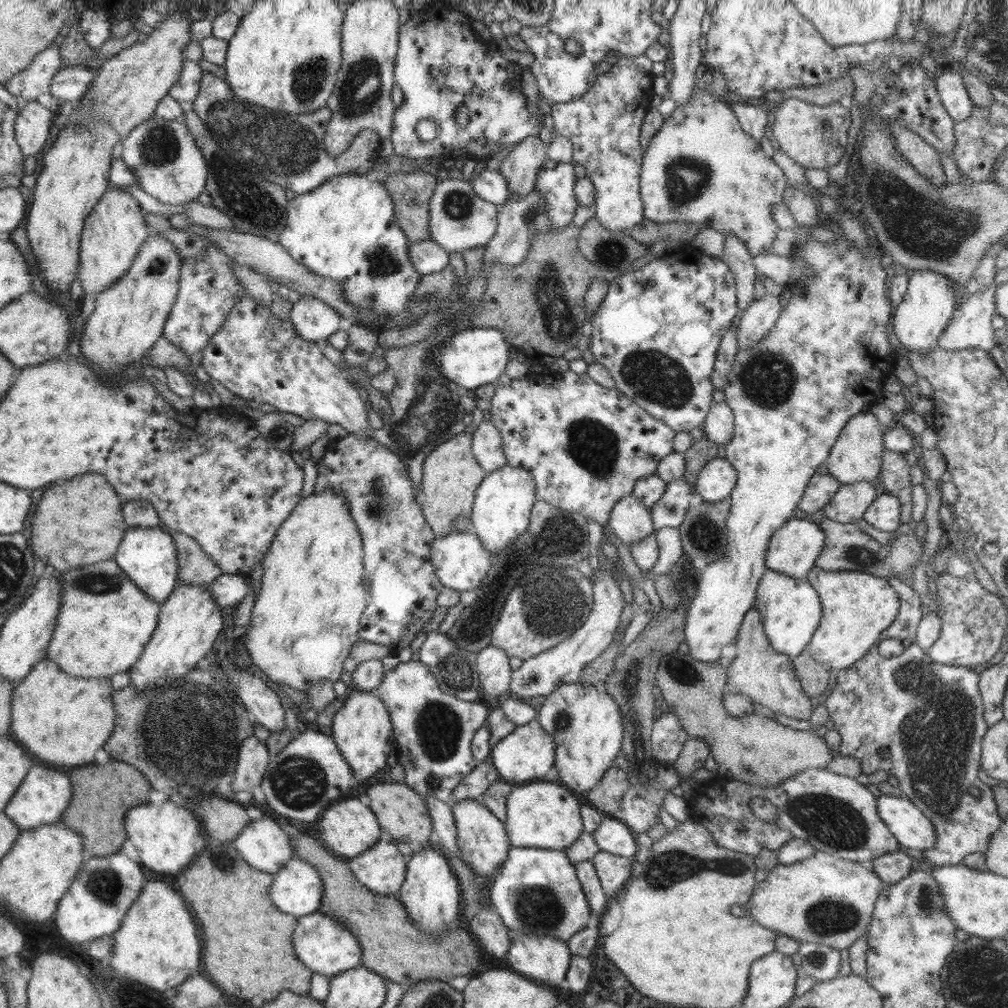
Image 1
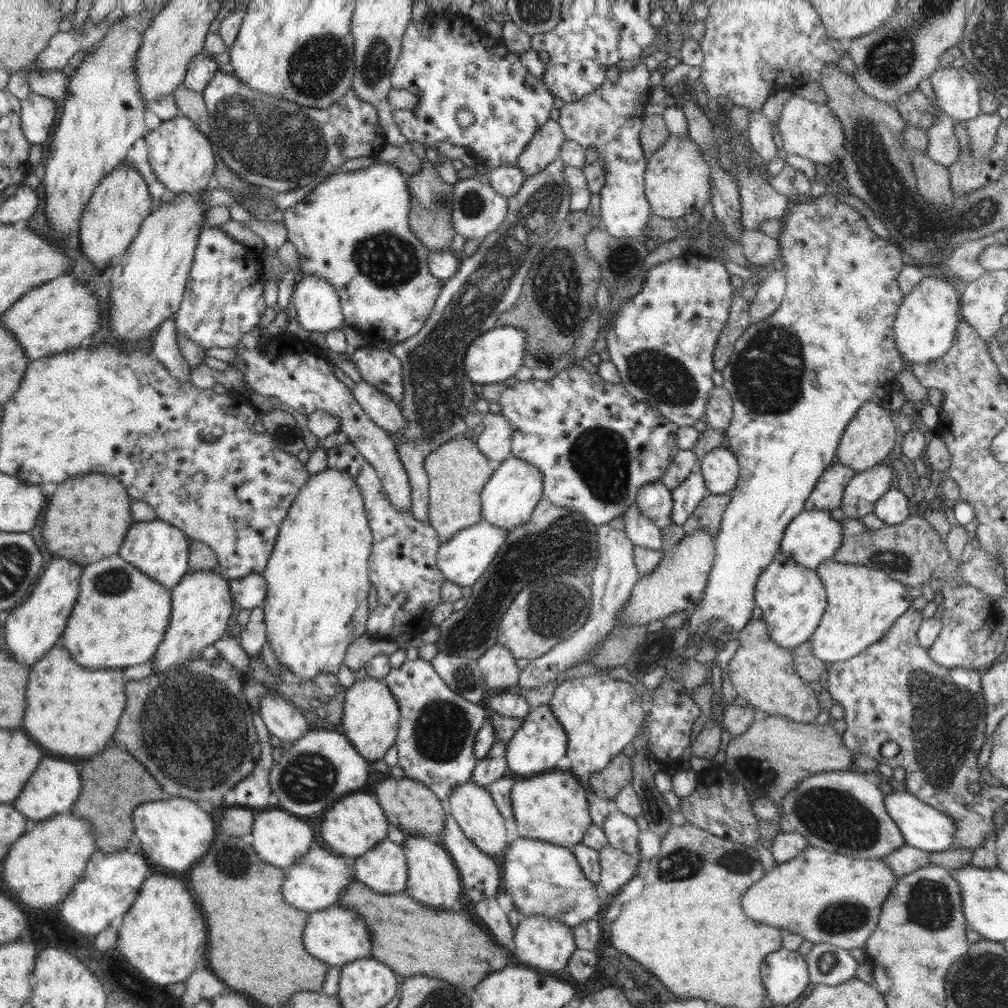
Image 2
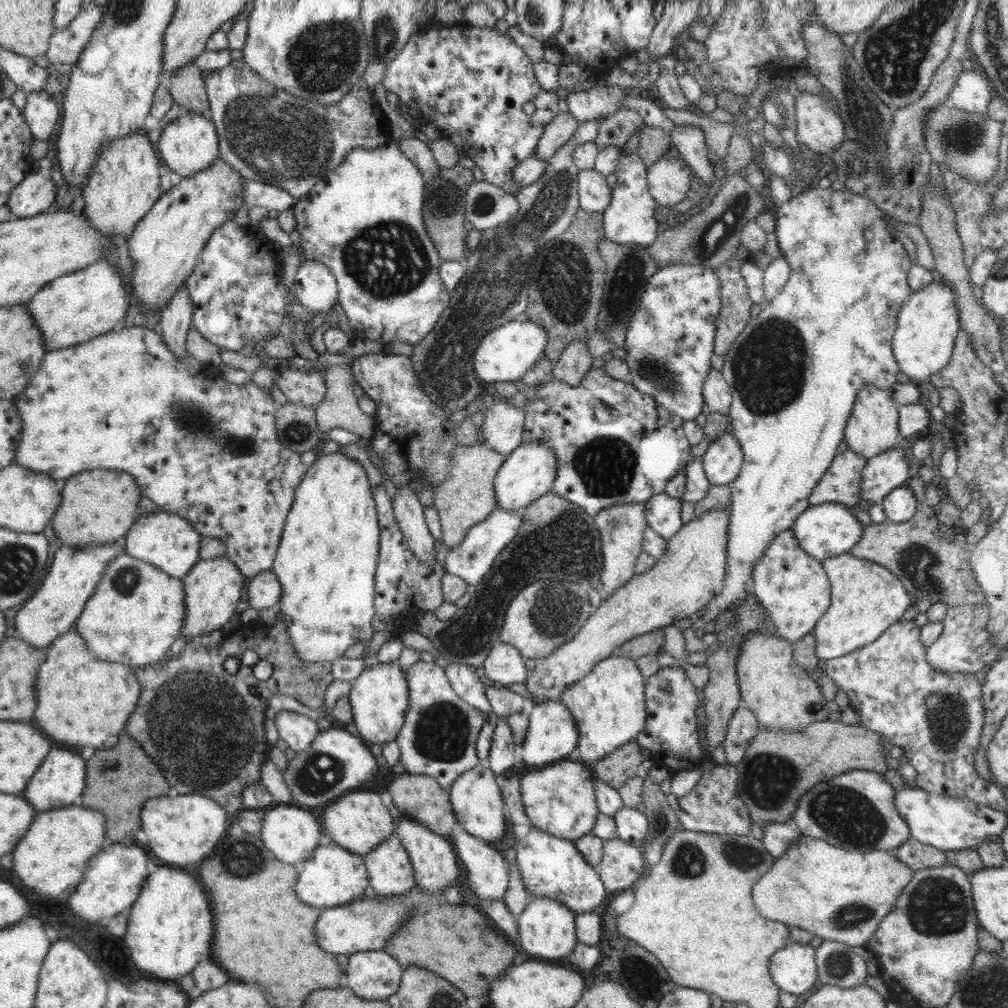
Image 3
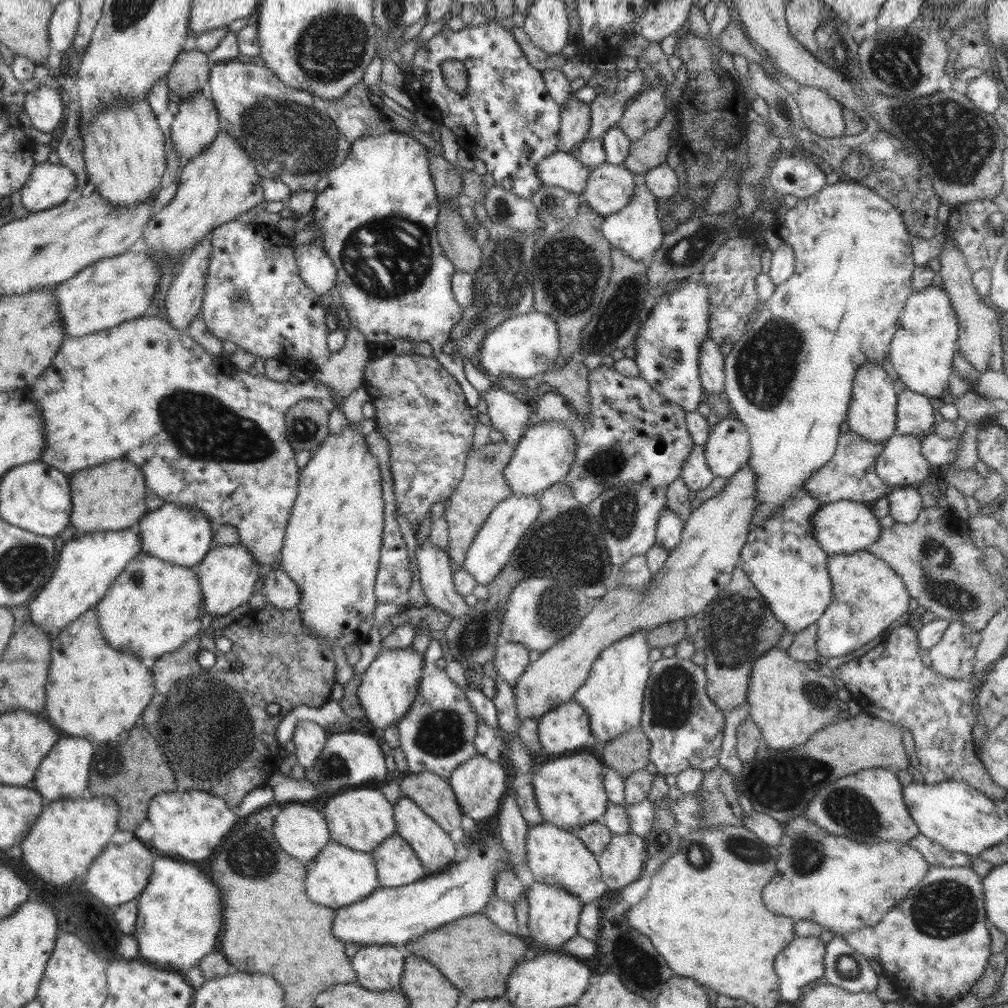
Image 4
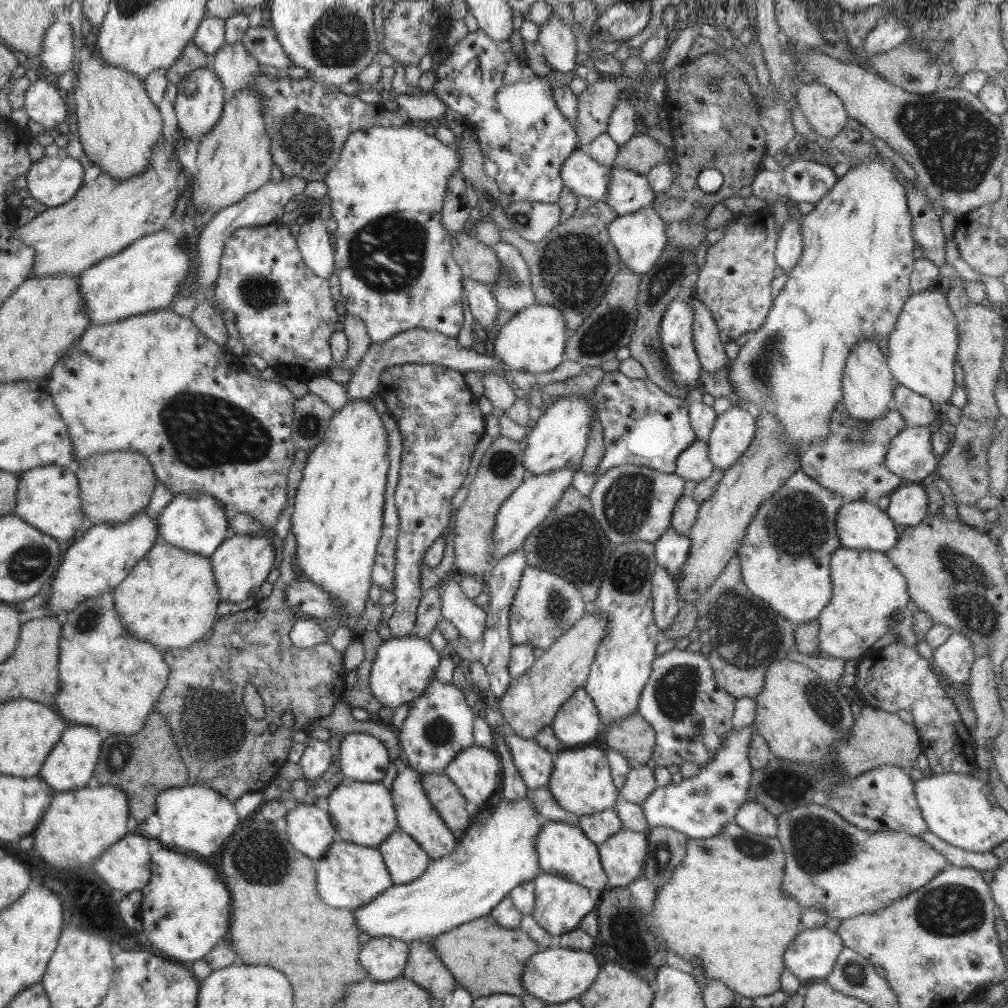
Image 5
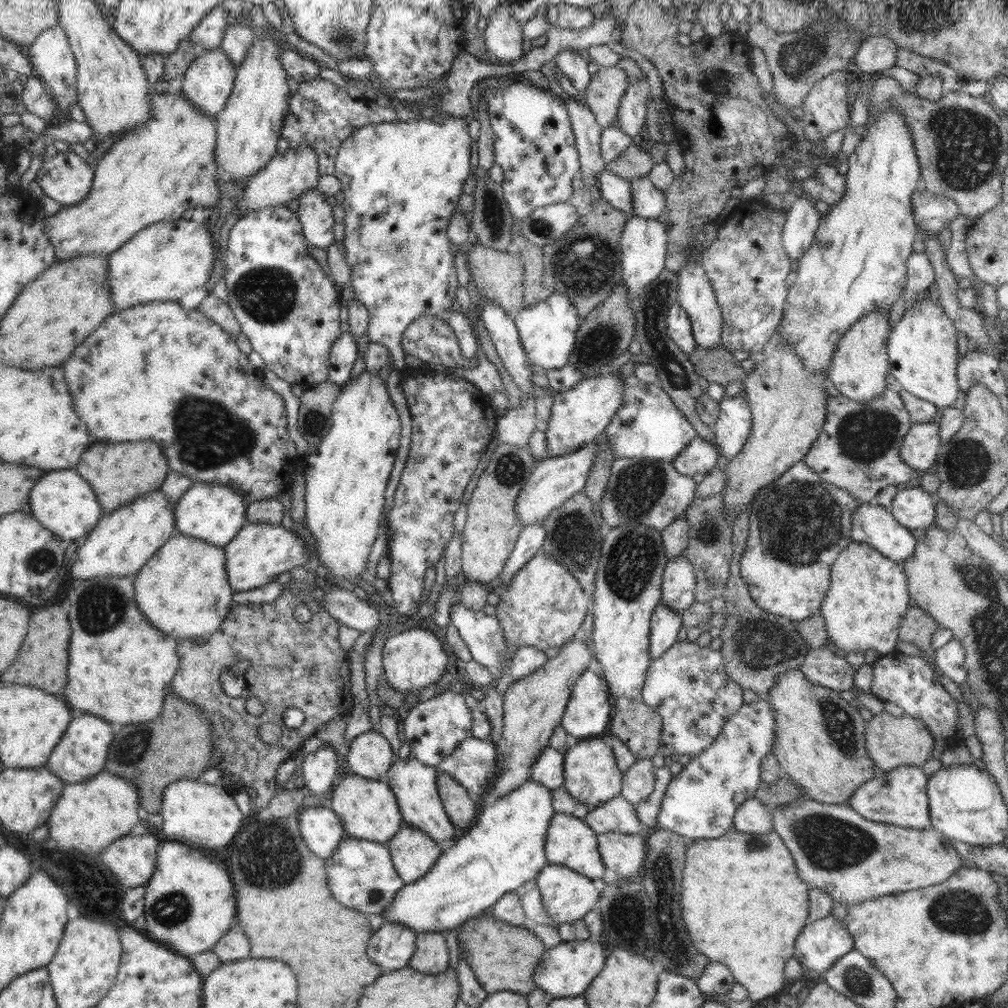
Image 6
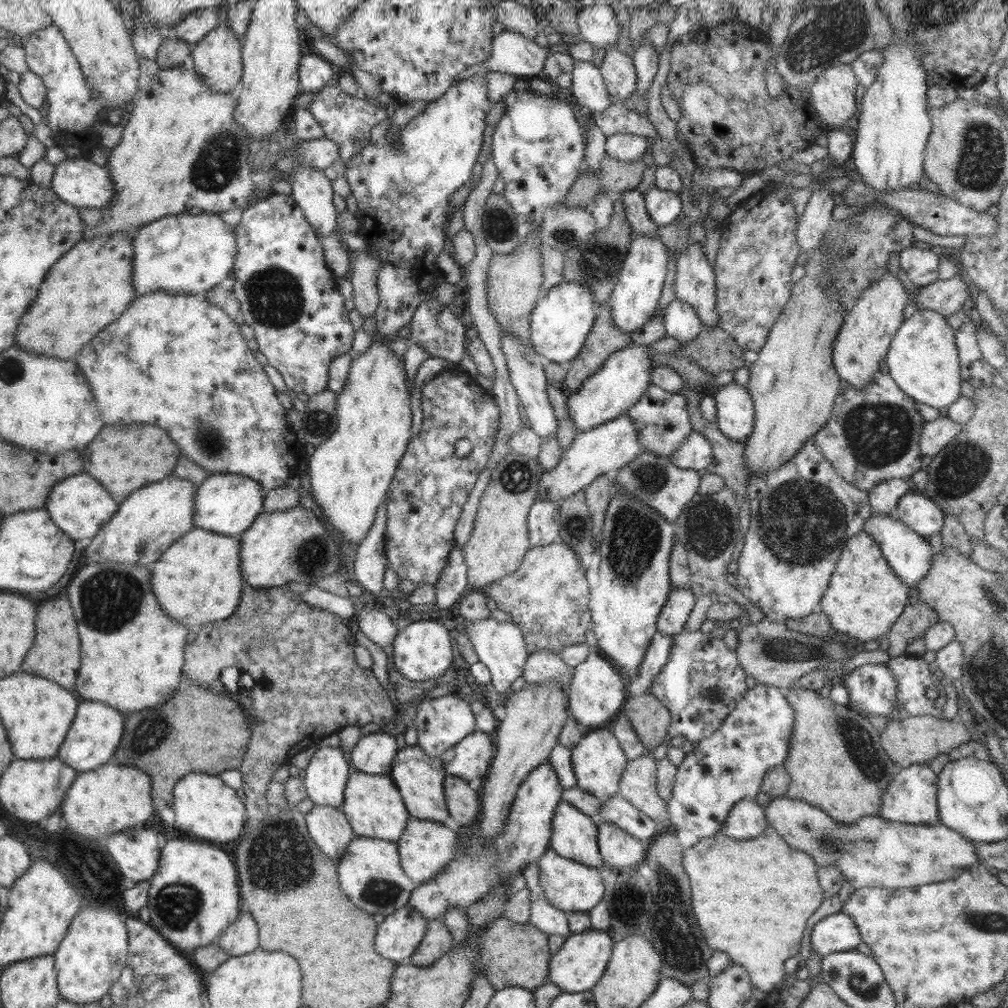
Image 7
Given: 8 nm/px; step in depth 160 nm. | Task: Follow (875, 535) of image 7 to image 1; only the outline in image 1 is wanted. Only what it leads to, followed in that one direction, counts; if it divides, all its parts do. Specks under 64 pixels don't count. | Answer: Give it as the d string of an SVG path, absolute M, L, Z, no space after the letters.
M792 518L782 528L772 533L765 554L766 568L787 574L796 580L806 579L807 574L815 567L815 558L820 556L824 548L824 541L824 531L818 524Z

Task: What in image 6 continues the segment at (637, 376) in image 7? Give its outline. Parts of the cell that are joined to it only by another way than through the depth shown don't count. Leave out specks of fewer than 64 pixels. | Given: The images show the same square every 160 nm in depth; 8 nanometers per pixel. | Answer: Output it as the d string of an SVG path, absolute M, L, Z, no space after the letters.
M603 372L599 375L587 376L576 386L553 394L553 405L545 432L546 444L550 457L560 457L574 452L602 435L612 417L623 403L625 386L617 373Z

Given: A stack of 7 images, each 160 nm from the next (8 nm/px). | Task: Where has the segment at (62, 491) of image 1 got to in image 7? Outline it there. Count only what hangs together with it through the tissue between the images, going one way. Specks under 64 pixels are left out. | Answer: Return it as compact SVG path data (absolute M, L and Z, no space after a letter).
M146 424L102 428L92 443L82 449L84 472L98 480L118 505L131 492L172 475L181 456L180 449L170 440L167 432Z

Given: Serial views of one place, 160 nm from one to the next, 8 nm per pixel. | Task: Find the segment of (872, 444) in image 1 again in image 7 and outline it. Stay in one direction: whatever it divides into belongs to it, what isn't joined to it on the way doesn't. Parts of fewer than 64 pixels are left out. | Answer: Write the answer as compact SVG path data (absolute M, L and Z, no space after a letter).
M887 269L887 273L883 278L879 278L874 284L871 284L846 313L844 322L841 324L833 342L832 360L835 371L840 378L843 378L850 384L851 391L867 388L868 384L873 382L874 375L880 368L880 360L885 360L893 336L901 328L904 319L903 312L904 308L906 308L908 297L902 282Z

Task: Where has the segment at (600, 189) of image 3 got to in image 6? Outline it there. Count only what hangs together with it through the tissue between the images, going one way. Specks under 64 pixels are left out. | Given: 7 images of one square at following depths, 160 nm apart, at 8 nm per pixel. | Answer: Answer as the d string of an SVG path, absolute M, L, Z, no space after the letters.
M646 177L631 180L633 214L645 219L657 219L665 207L663 191L656 188Z

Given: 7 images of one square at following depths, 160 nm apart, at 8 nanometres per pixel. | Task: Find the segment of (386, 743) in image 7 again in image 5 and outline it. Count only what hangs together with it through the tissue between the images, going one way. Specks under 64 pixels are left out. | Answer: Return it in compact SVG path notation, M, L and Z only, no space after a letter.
M349 733L338 741L340 777L358 782L380 782L392 760L384 743L374 736Z

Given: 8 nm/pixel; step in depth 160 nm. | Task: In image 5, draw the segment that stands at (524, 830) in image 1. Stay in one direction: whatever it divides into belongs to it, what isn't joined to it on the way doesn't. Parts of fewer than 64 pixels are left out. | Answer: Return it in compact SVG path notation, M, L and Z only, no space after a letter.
M590 745L566 748L555 755L552 774L546 787L561 808L580 817L613 808L621 798L614 786L605 752Z

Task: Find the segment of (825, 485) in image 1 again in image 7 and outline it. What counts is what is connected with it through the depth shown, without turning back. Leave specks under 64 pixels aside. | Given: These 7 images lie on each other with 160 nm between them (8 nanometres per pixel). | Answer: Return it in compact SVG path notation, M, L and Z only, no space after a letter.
M879 370L867 388L850 391L843 399L834 403L832 416L813 436L813 440L824 455L824 459L828 460L843 480L852 484L852 487L869 492L878 484L892 478L908 480L916 471L922 469L923 455L920 451L919 438L925 422L926 420L916 410L915 400L902 392L889 374L883 374Z

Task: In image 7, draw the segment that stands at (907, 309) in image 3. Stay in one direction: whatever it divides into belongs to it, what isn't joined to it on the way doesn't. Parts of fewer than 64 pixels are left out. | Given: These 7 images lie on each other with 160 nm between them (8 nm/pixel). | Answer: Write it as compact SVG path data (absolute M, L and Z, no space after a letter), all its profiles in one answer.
M918 309L910 318L904 318L901 328L893 336L885 356L889 375L896 381L902 392L922 404L946 410L960 398L959 352L955 341L955 331L939 312Z

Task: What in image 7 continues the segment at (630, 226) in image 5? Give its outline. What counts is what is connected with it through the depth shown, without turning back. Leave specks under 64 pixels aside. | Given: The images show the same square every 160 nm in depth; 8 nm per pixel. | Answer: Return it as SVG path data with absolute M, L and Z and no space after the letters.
M632 234L633 239L628 246L628 252L618 275L617 283L608 302L612 320L621 331L630 334L641 330L658 308L658 300L666 282L666 272L669 252L659 237L652 235Z

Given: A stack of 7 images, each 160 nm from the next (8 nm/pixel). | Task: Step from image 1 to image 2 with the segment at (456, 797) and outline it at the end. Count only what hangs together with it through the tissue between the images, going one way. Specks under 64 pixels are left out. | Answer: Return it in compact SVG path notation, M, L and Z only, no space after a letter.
M499 740L495 741L490 752L476 763L469 781L478 786L487 787L495 780L502 778L508 772L505 752L506 744Z

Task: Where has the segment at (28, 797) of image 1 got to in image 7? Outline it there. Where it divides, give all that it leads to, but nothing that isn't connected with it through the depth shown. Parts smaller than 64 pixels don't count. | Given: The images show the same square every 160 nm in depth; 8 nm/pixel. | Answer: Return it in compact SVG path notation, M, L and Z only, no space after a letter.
M84 700L78 703L76 718L68 729L64 742L60 745L57 757L71 766L77 774L94 770L103 764L112 761L113 754L122 740L126 716L118 710L104 703Z

